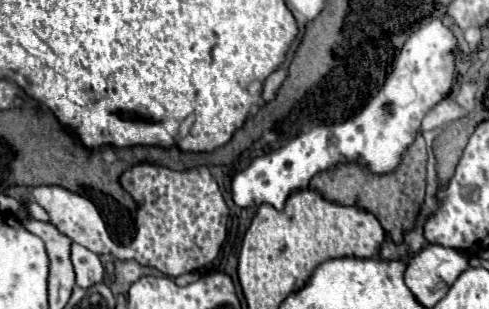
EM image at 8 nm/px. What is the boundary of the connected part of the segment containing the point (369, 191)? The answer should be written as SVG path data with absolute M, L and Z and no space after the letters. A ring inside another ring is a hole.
M416 140L410 150L404 156L404 162L394 174L388 176L368 176L368 172L358 164L342 164L338 170L328 170L310 182L310 188L320 192L324 200L330 200L334 204L342 206L358 206L366 212L372 212L378 222L382 224L384 232L392 238L394 244L404 242L404 234L414 228L414 222L418 218L420 206L424 204L424 192L426 192L426 144L424 140ZM420 164L420 170L418 170Z

